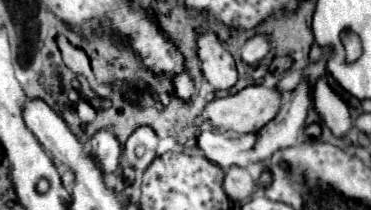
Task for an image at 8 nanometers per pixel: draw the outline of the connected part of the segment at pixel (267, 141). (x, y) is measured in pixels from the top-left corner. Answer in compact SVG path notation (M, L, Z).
M304 78L294 90L286 92L278 114L264 128L260 128L258 132L254 132L254 134L230 134L230 132L202 130L202 132L196 134L196 150L200 150L206 160L214 162L222 170L226 170L230 166L242 166L242 168L246 168L246 166L252 166L252 164L266 162L276 150L288 148L288 146L294 146L296 144L298 132L304 128L306 114L308 114L308 108L310 106L312 106L310 84Z

